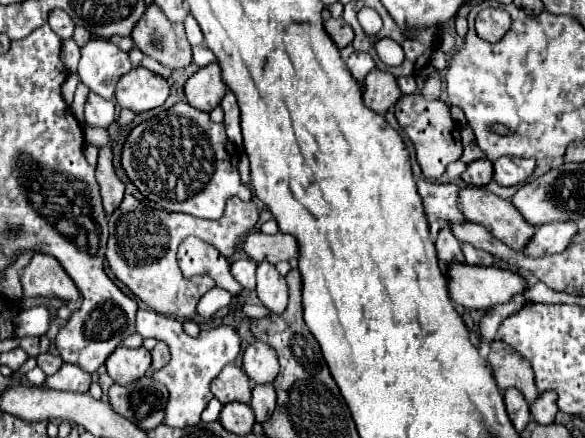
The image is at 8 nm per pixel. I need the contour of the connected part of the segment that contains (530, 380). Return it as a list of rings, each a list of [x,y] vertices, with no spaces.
[[[496,339],[496,341],[490,343],[490,345],[494,345],[494,349],[492,349],[490,355],[488,355],[488,363],[490,363],[490,367],[492,367],[492,373],[494,373],[494,379],[496,379],[498,389],[500,389],[500,391],[506,391],[506,389],[510,389],[510,387],[516,387],[516,389],[524,395],[524,399],[526,399],[528,403],[532,403],[532,401],[538,397],[538,389],[536,389],[536,385],[534,385],[534,373],[532,373],[532,367],[528,365],[528,361],[524,361],[520,355],[516,355],[508,345],[506,345],[504,349],[500,349],[498,345],[504,345],[504,341],[500,341],[500,339]]]

